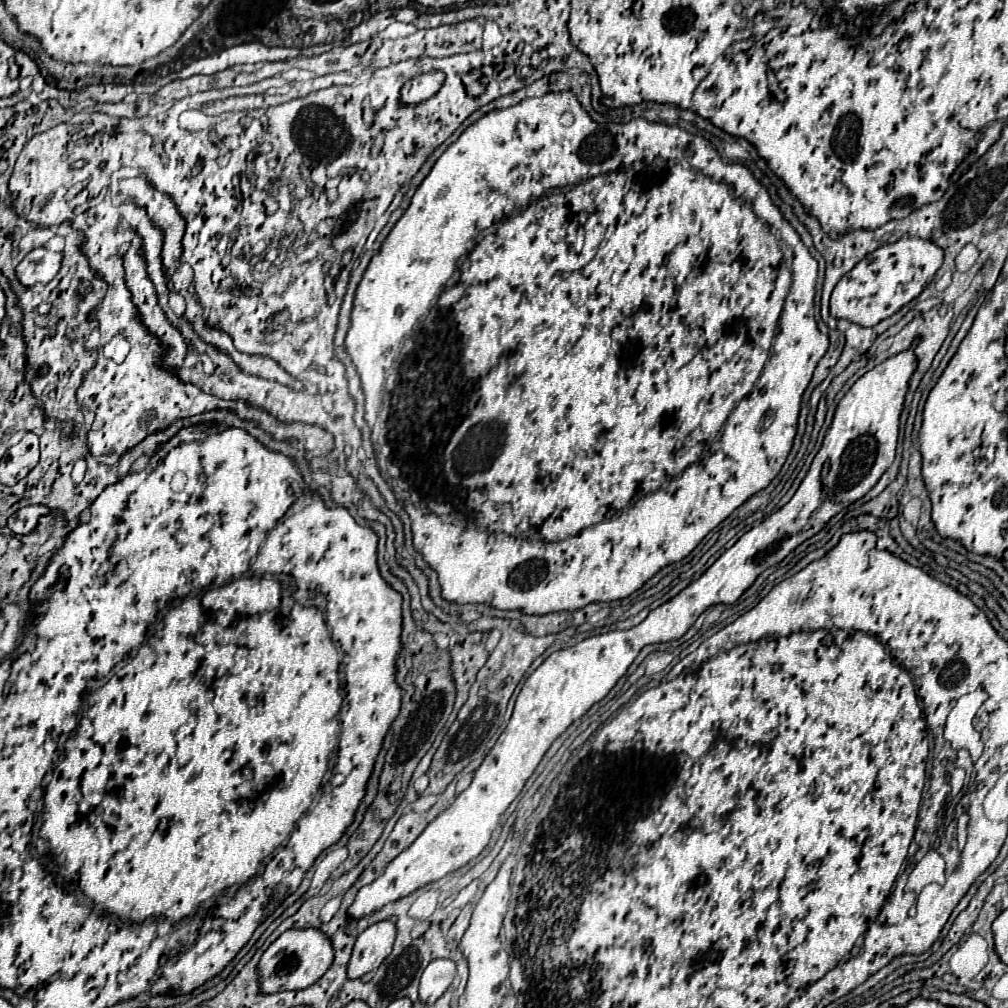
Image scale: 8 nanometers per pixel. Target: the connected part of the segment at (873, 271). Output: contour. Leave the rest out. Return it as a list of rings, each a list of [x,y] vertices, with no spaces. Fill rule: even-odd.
[[[902,237],[896,243],[882,245],[874,253],[866,255],[852,271],[848,271],[838,281],[838,285],[834,287],[832,297],[830,297],[830,315],[836,319],[848,319],[860,327],[874,327],[880,321],[884,321],[886,317],[900,311],[912,299],[916,299],[926,289],[926,285],[934,277],[934,273],[942,267],[942,259],[944,259],[944,251],[934,241],[920,239],[920,237]]]

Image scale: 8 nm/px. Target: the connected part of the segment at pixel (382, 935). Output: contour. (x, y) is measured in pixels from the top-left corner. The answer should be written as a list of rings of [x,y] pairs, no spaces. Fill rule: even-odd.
[[[390,919],[378,921],[362,931],[354,943],[354,951],[348,963],[348,977],[358,979],[368,971],[374,971],[390,955],[396,939],[396,925]]]

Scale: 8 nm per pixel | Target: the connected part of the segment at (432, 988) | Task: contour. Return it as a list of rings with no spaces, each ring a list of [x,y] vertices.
[[[434,959],[420,977],[420,1001],[434,1003],[454,981],[456,965],[450,959]]]

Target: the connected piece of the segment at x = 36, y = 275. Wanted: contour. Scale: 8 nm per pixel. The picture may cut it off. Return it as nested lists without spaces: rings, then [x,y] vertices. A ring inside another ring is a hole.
[[[36,247],[16,267],[16,275],[26,287],[32,287],[36,283],[48,283],[50,279],[54,279],[60,271],[60,265],[62,253],[48,251],[46,247]]]

